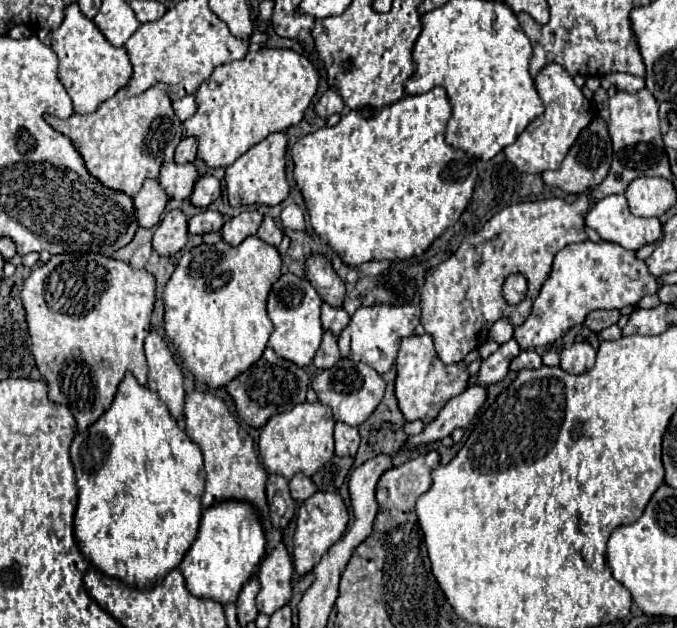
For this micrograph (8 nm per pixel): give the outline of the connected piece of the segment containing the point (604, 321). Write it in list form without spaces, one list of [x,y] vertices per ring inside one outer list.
[[[594,310],[586,316],[586,326],[592,330],[592,332],[600,332],[602,328],[606,326],[612,326],[616,324],[620,318],[620,310]]]

